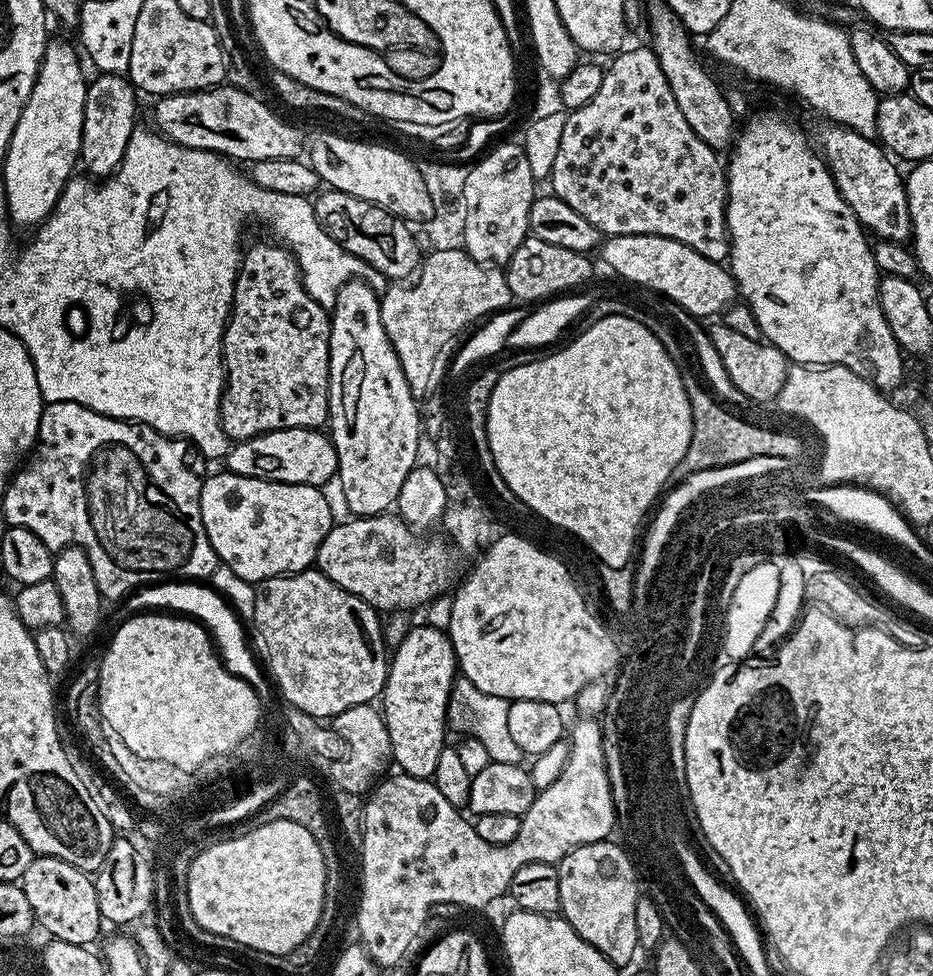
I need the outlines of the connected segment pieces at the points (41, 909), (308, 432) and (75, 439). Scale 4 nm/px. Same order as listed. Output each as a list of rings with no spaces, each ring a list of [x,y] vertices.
[[[36,856],[24,871],[22,887],[26,902],[30,902],[32,907],[35,923],[39,927],[41,924],[49,932],[47,935],[51,939],[85,946],[95,945],[102,917],[98,910],[96,886],[89,873],[53,856]]]
[[[283,428],[263,432],[261,436],[233,443],[231,447],[227,449],[226,468],[234,476],[272,480],[276,484],[305,484],[319,489],[331,480],[333,483],[338,476],[338,454],[331,439],[315,428]]]
[[[54,402],[48,404],[40,413],[40,435],[27,457],[28,465],[26,460],[23,467],[9,479],[7,488],[3,489],[2,515],[8,519],[11,527],[25,528],[30,530],[30,534],[38,534],[38,538],[42,538],[47,548],[59,550],[72,545],[81,548],[86,558],[90,558],[90,566],[94,566],[94,582],[98,582],[101,597],[108,599],[109,596],[110,599],[116,600],[119,596],[127,597],[133,590],[143,589],[157,582],[168,582],[173,578],[187,582],[200,582],[205,579],[203,576],[210,575],[215,568],[218,568],[218,561],[214,546],[210,546],[210,538],[206,538],[206,530],[202,526],[200,491],[205,482],[205,472],[204,464],[199,458],[201,459],[197,449],[189,441],[164,436],[146,424],[103,416],[102,413],[90,410],[78,402]]]

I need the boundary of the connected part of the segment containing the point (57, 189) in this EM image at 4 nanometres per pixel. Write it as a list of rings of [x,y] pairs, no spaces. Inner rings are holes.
[[[56,38],[49,39],[48,43],[44,46],[44,57],[40,63],[40,69],[36,75],[36,81],[34,86],[30,90],[30,98],[26,102],[26,106],[22,110],[22,114],[18,118],[18,126],[14,126],[14,134],[10,138],[8,143],[8,153],[6,158],[2,162],[2,168],[4,168],[4,188],[2,188],[2,194],[8,200],[8,214],[13,225],[19,226],[21,224],[24,228],[29,230],[35,229],[37,226],[44,223],[47,220],[48,215],[54,210],[54,206],[58,202],[58,198],[62,194],[62,190],[68,184],[68,181],[73,179],[74,172],[72,167],[78,164],[80,160],[80,143],[82,142],[82,114],[84,113],[84,107],[86,106],[86,94],[88,93],[89,81],[84,80],[84,68],[80,65],[82,56],[75,47],[71,48],[64,40],[56,40]]]

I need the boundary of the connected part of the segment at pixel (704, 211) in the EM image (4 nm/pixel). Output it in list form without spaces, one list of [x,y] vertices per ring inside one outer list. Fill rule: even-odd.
[[[651,47],[630,48],[611,57],[612,65],[607,65],[598,94],[586,106],[567,113],[550,177],[551,195],[578,210],[586,222],[594,222],[605,237],[661,236],[682,242],[711,260],[727,261],[730,245],[725,165],[716,157],[717,149],[706,146],[690,130],[690,122],[678,110],[670,82],[666,82],[666,74],[662,74],[662,66],[658,66]]]

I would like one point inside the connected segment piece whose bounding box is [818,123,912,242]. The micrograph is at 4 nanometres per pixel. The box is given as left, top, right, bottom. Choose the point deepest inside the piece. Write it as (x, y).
(866, 175)

